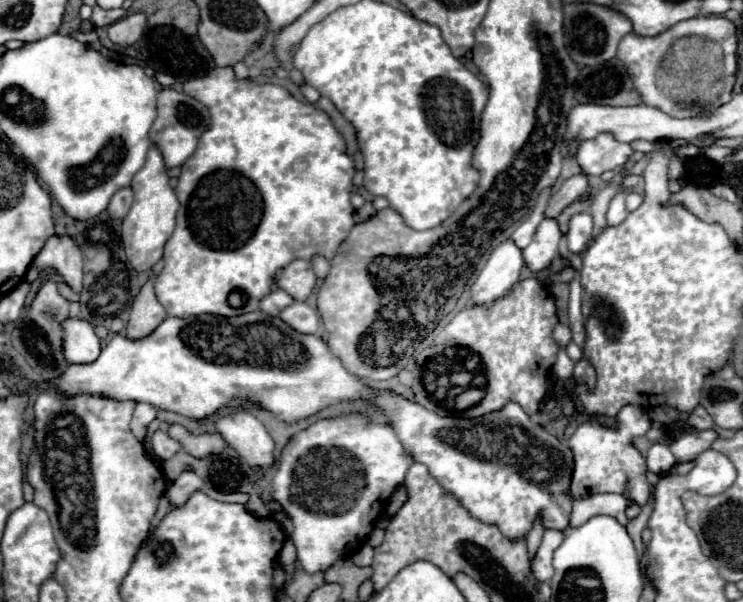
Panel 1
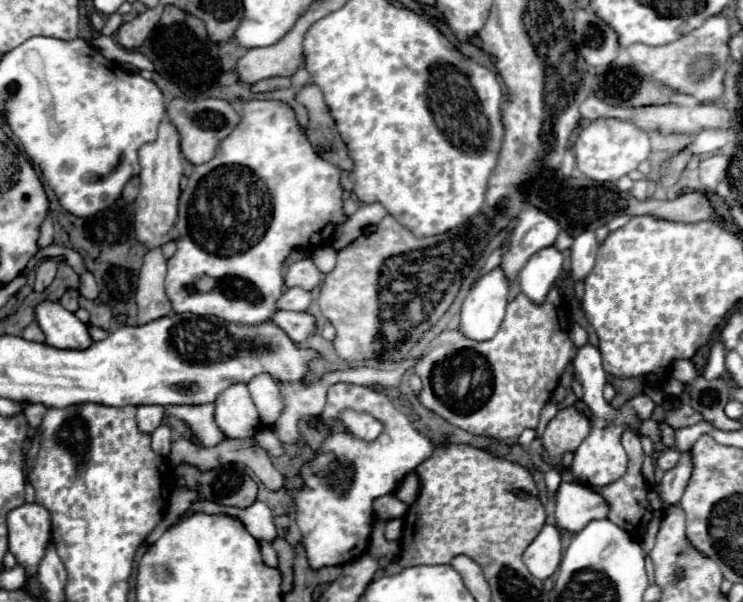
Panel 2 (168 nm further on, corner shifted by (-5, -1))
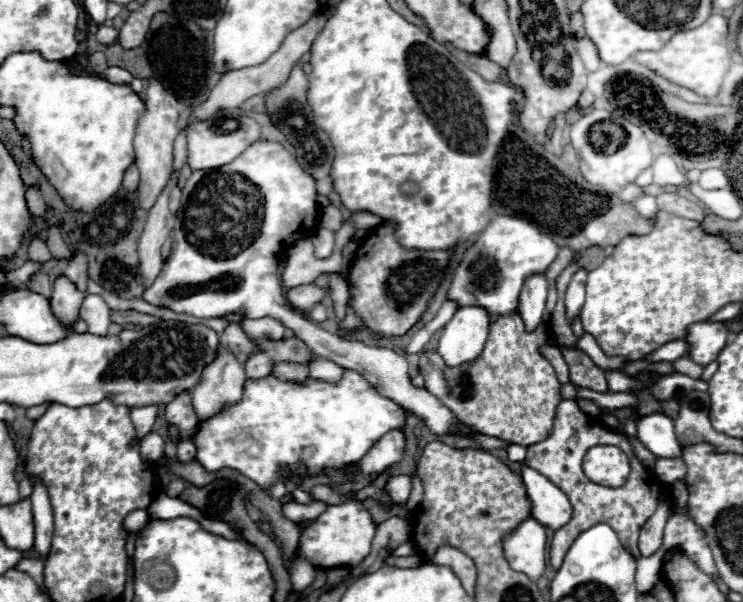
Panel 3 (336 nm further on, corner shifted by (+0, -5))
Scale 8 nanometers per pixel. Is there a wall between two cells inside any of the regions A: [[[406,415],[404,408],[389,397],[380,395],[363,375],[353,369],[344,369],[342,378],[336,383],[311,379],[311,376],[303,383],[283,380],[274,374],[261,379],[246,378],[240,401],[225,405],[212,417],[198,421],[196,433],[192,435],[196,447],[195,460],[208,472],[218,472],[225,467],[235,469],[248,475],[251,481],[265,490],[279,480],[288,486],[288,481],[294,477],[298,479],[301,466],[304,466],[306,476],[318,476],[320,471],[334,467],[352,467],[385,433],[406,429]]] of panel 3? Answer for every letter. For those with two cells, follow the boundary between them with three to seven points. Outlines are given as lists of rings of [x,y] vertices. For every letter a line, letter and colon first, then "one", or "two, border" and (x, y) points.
A: one

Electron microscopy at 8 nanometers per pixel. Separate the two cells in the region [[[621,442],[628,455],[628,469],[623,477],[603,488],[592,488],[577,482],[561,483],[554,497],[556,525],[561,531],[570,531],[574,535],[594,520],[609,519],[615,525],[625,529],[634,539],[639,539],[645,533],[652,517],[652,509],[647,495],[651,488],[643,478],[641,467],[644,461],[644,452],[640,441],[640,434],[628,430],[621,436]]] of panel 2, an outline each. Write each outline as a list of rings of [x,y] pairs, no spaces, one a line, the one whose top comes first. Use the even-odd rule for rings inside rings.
[[[628,430],[621,436],[621,442],[628,455],[628,469],[623,477],[616,482],[603,488],[594,488],[594,491],[604,497],[609,505],[610,521],[615,525],[625,529],[634,539],[639,539],[645,533],[646,527],[652,517],[652,509],[648,502],[647,495],[651,488],[648,482],[643,478],[641,467],[644,461],[644,452],[640,441],[640,434],[634,430]]]
[[[577,482],[561,483],[554,497],[556,525],[574,535],[594,520],[608,519],[609,505],[594,488]]]

